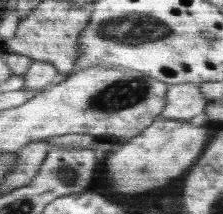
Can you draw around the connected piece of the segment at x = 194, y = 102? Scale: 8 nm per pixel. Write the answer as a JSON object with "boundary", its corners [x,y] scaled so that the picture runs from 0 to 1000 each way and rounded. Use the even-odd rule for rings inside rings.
{"boundary":[[[883,388],[758,397],[744,467],[749,481],[713,547],[749,561],[830,561],[830,570],[901,561],[928,491],[928,467]]]}

